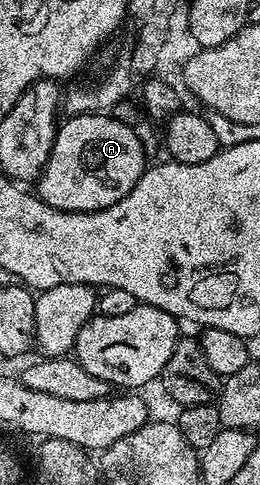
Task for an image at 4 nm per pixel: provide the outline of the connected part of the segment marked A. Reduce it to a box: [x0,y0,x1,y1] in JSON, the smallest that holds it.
[38,112,146,212]

